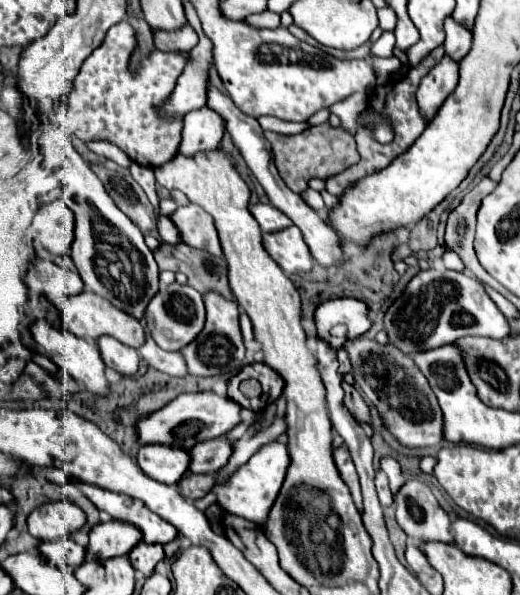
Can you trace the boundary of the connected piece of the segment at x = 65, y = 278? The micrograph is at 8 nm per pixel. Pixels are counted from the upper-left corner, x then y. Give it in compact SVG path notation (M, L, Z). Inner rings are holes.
M35 260L31 270L27 272L27 286L31 290L31 294L43 294L51 304L55 304L57 308L69 298L69 296L75 296L83 290L83 282L79 278L79 274L75 270L65 270L53 262L47 262L47 260Z

